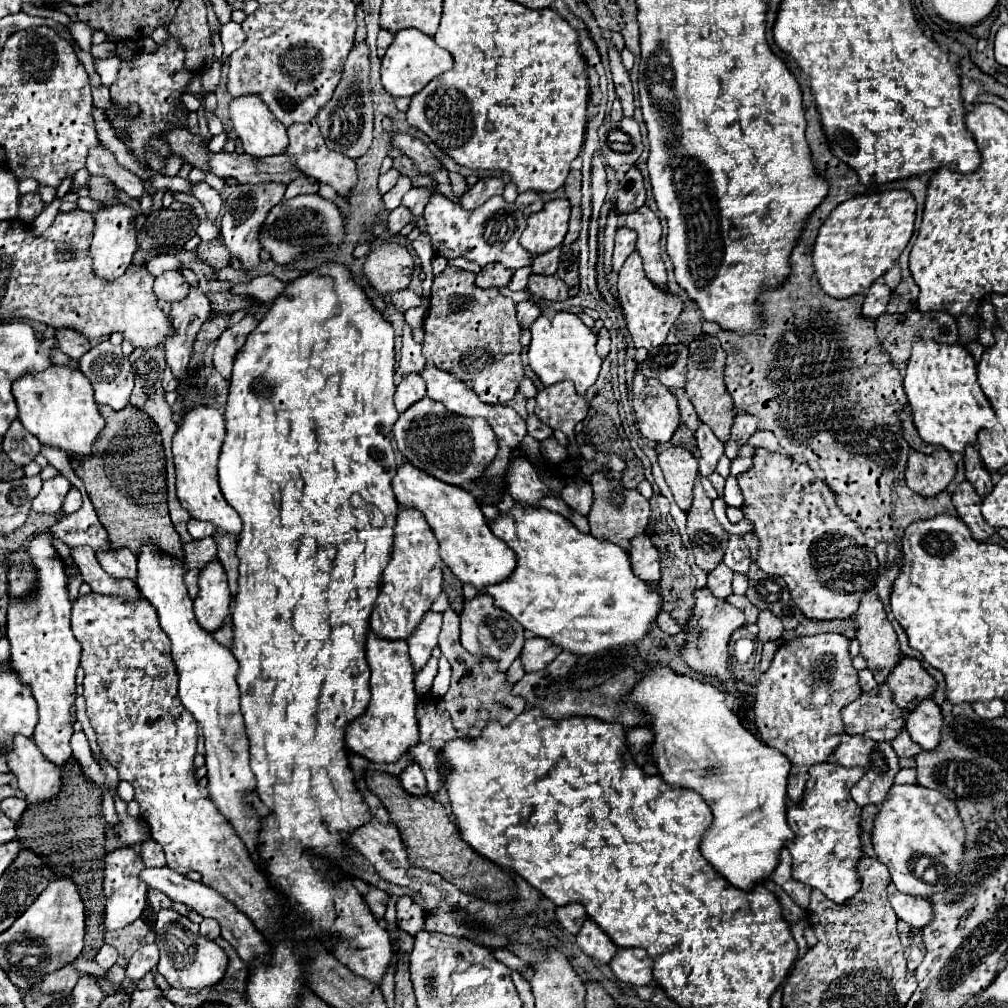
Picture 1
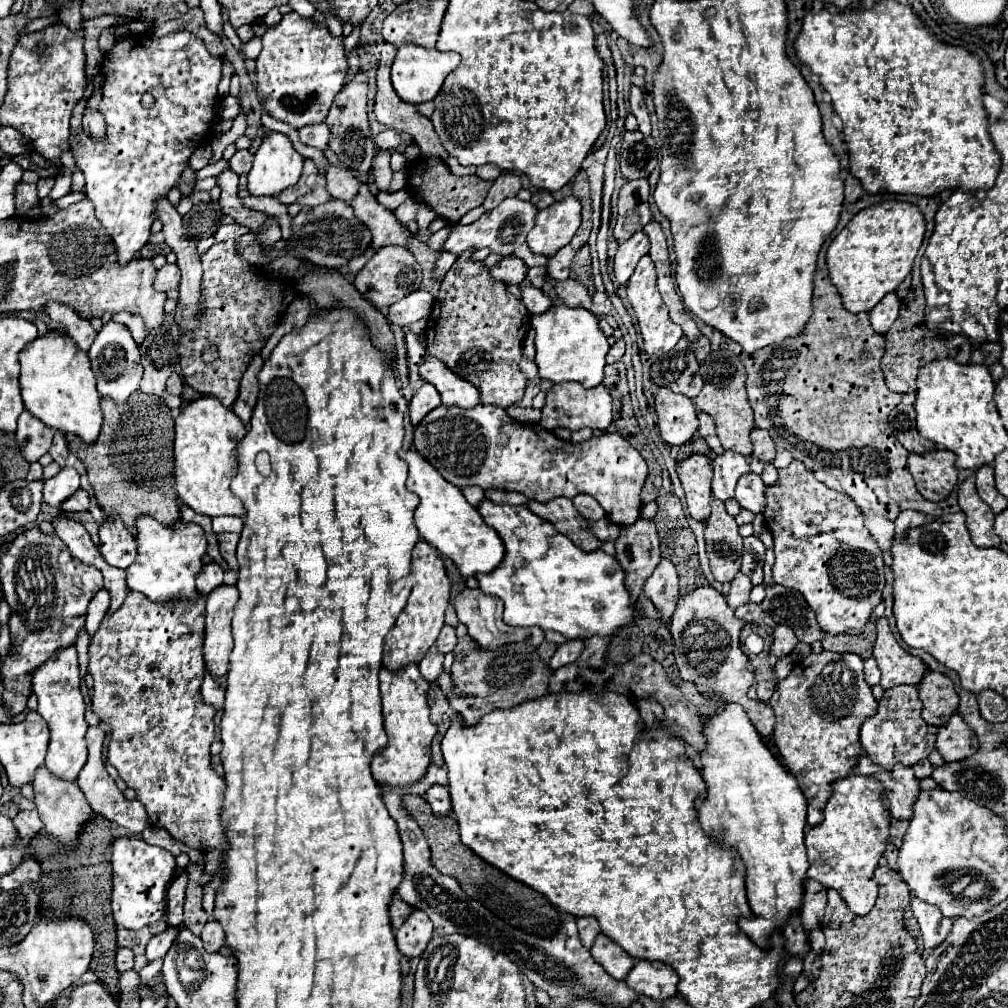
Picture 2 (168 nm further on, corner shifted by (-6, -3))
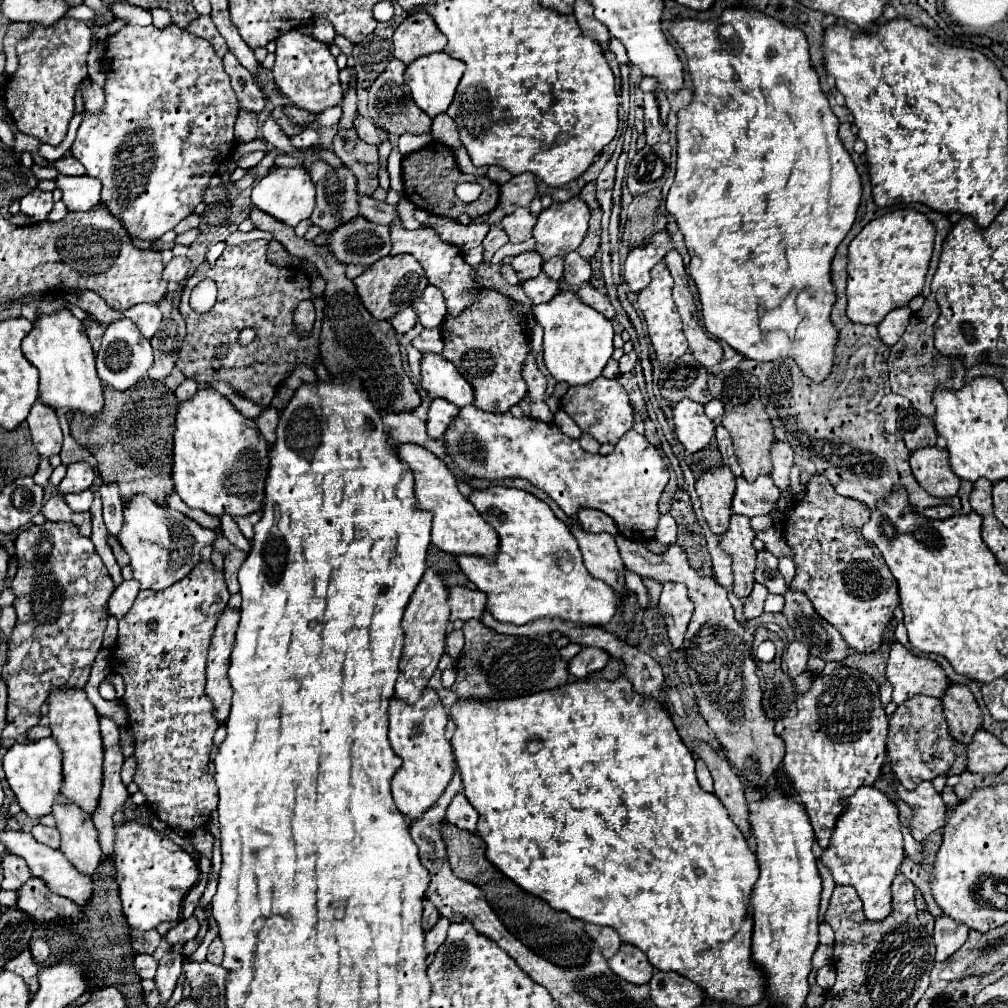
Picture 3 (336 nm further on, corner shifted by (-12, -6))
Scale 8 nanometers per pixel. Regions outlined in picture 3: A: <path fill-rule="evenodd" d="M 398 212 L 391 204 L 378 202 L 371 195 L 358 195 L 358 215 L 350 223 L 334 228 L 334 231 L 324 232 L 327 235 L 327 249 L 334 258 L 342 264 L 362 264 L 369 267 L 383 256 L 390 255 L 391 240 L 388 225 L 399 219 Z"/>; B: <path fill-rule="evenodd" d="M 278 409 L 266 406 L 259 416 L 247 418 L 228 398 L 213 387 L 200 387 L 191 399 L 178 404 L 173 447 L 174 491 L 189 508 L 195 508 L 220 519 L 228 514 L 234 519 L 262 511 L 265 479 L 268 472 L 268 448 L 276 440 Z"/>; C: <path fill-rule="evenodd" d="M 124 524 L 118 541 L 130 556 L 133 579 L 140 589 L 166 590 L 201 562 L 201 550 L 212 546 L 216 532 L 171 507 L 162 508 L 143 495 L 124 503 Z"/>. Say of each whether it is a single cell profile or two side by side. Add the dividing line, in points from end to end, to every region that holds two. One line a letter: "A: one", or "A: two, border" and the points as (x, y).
A: two, border (358, 215), (374, 223), (387, 225)
B: two, border (254, 418), (256, 427), (269, 443)
C: one

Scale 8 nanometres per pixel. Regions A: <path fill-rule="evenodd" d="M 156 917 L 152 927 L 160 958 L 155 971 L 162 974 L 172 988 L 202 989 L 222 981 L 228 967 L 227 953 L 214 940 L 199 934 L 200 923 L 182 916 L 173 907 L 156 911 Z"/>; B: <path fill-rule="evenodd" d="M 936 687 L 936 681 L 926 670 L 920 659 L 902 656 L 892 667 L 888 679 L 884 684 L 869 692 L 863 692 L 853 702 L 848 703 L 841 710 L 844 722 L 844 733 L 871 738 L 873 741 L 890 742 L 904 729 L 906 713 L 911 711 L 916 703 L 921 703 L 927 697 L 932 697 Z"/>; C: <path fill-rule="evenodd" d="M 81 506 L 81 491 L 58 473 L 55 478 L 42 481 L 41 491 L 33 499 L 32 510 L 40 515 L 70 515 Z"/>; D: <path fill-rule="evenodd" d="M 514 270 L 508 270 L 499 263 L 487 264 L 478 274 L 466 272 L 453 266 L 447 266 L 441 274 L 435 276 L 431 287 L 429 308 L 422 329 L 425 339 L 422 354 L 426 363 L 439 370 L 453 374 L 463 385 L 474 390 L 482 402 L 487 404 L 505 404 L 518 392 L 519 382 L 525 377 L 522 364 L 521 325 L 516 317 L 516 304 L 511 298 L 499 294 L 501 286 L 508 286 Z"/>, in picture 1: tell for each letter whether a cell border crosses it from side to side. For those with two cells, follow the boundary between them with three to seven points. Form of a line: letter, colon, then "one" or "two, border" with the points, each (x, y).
A: one
B: two, border (887, 683), (891, 700), (906, 712)
C: two, border (71, 485), (62, 501), (61, 514)
D: two, border (476, 275), (474, 283), (477, 286), (482, 288), (495, 287), (497, 289)

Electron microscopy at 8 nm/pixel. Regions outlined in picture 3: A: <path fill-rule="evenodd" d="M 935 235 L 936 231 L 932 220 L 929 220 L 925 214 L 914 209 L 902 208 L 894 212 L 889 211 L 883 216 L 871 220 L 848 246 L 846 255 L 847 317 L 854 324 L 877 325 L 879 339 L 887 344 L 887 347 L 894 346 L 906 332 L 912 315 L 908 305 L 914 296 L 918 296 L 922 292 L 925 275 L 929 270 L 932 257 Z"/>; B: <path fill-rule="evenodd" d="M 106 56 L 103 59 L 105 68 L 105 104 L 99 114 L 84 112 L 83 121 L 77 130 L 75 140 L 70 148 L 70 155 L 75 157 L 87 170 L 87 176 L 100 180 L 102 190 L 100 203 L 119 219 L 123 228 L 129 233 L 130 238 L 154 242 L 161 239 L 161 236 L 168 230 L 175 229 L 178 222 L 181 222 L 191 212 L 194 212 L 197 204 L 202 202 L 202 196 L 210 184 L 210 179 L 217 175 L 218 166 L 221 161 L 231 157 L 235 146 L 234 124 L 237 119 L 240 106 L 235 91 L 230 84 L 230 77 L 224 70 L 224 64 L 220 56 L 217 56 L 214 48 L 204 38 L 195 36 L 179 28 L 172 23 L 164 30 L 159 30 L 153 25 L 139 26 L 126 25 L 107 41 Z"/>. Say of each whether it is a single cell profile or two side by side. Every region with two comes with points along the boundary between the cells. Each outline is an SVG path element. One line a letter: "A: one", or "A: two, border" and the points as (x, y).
A: two, border (907, 305), (905, 304), (890, 310), (878, 325)
B: one

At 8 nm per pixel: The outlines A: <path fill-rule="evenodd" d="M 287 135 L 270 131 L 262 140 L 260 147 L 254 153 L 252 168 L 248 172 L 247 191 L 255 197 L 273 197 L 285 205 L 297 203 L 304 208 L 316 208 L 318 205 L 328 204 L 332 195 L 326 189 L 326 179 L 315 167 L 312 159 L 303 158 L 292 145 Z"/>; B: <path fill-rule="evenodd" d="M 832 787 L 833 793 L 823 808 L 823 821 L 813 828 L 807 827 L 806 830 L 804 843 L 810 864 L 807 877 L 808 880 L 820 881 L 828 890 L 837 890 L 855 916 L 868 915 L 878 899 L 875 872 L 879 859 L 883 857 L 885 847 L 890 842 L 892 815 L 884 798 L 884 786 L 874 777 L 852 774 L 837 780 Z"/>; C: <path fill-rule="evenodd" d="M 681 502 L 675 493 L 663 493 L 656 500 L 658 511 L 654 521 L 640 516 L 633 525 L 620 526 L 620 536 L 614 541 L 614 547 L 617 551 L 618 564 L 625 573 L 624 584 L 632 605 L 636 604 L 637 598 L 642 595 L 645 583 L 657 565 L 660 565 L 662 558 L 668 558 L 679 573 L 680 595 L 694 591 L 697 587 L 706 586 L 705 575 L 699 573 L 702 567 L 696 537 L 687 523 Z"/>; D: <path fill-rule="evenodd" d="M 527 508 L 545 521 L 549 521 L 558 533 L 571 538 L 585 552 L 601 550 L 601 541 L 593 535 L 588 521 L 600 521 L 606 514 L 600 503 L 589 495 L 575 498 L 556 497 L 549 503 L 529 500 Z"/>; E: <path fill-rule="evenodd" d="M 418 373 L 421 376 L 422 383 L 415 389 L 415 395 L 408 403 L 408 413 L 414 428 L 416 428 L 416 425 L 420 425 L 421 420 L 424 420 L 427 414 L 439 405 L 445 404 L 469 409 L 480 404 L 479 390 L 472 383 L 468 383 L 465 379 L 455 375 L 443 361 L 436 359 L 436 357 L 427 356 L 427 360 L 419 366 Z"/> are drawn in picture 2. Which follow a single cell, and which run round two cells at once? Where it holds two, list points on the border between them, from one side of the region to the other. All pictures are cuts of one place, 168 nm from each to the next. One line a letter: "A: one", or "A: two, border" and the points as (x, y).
A: two, border (304, 158), (301, 174), (297, 182), (275, 197)
B: one
C: two, border (653, 521), (658, 539), (662, 557)
D: two, border (572, 499), (572, 504), (576, 510), (588, 520)
E: two, border (422, 381), (428, 382), (434, 387), (442, 403)

